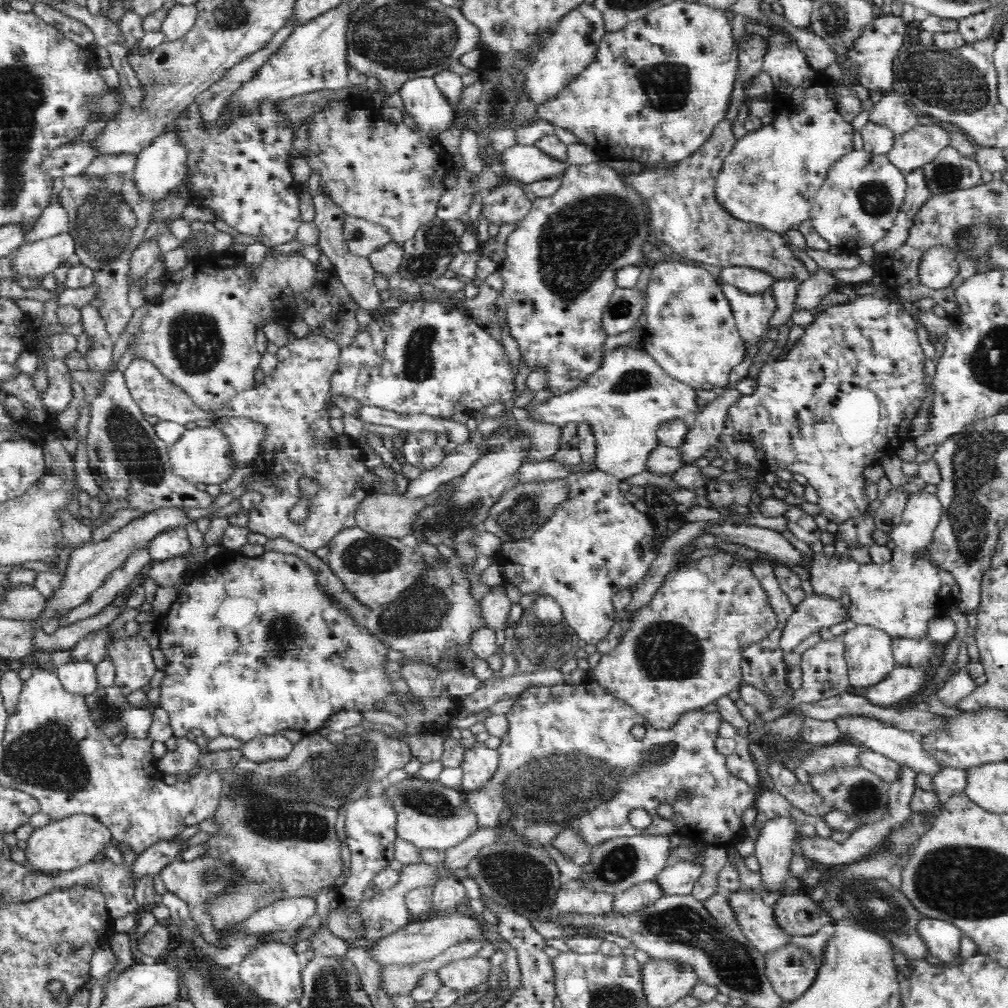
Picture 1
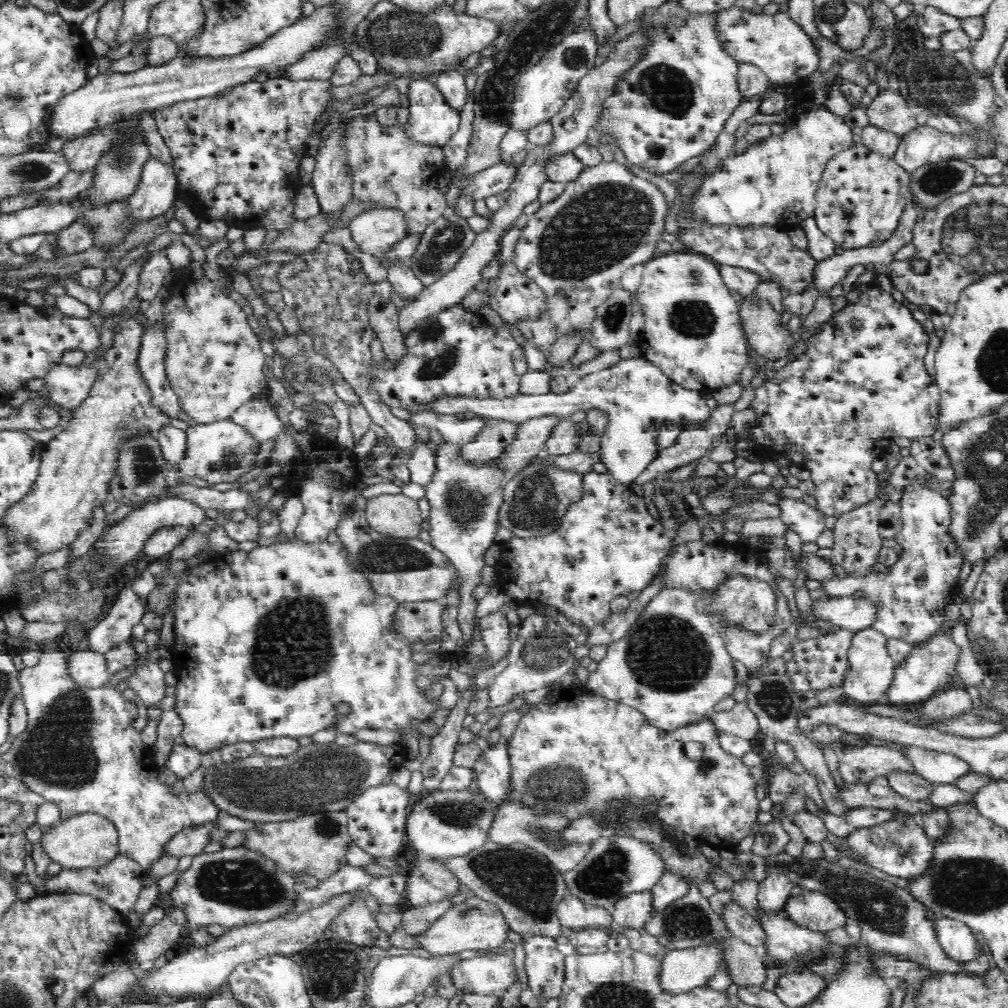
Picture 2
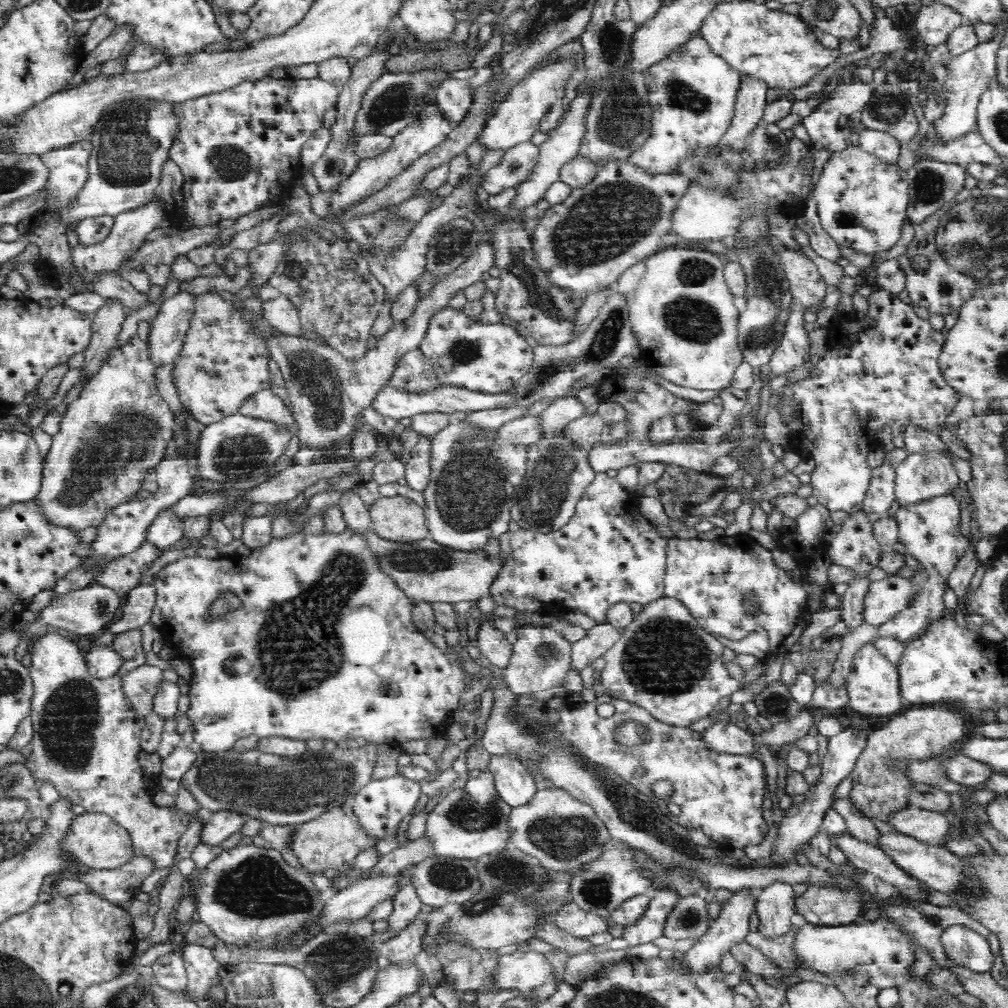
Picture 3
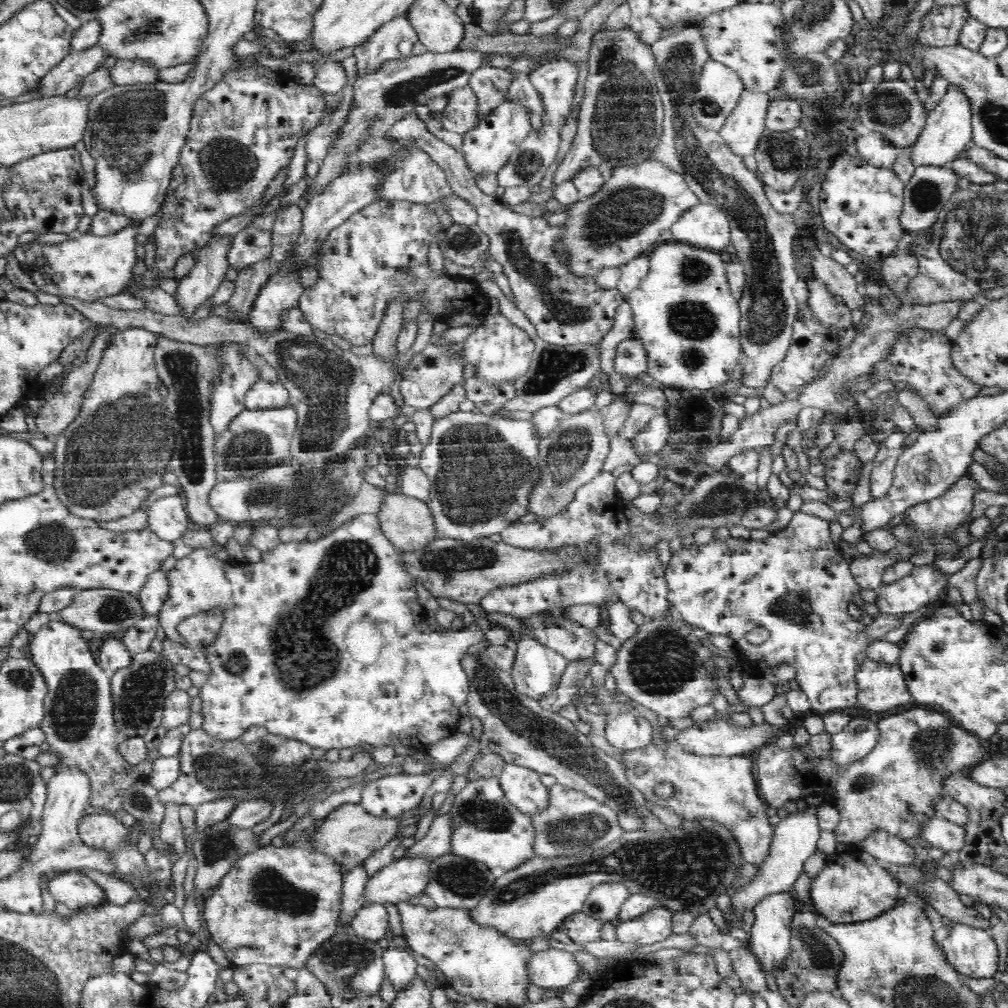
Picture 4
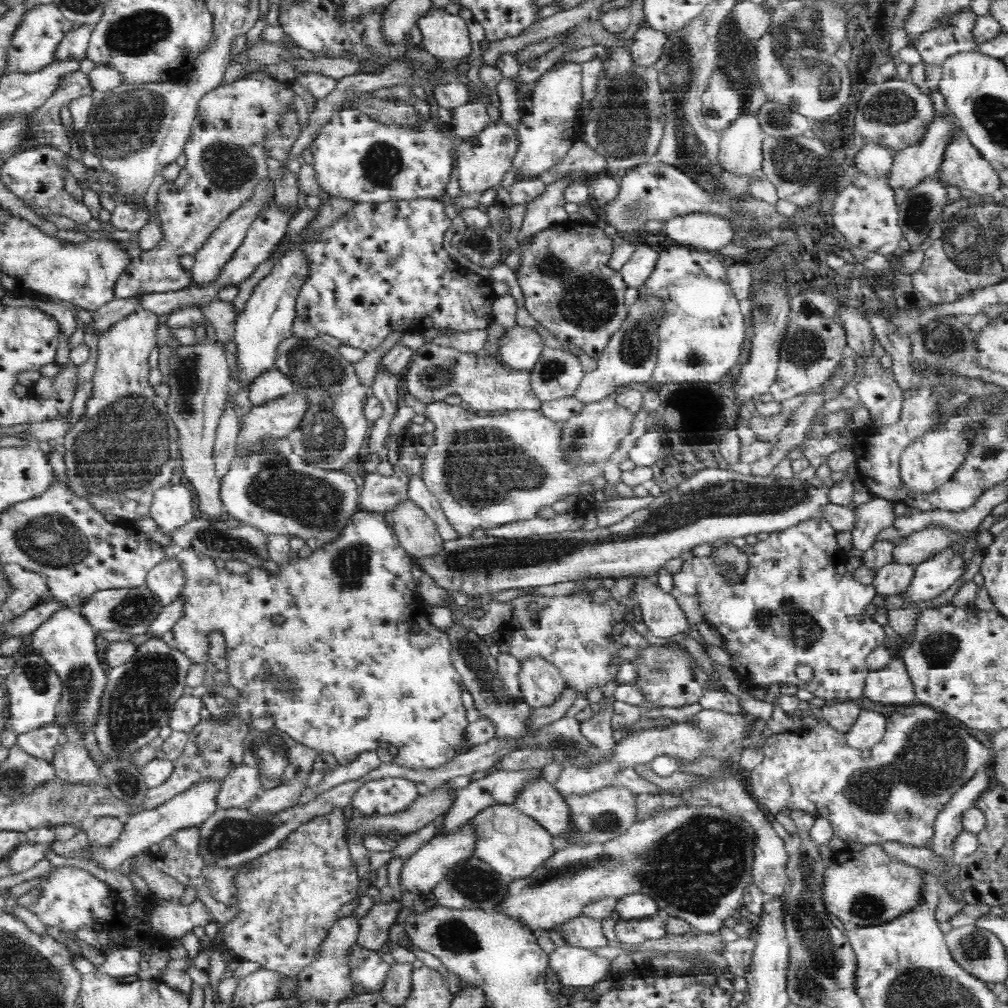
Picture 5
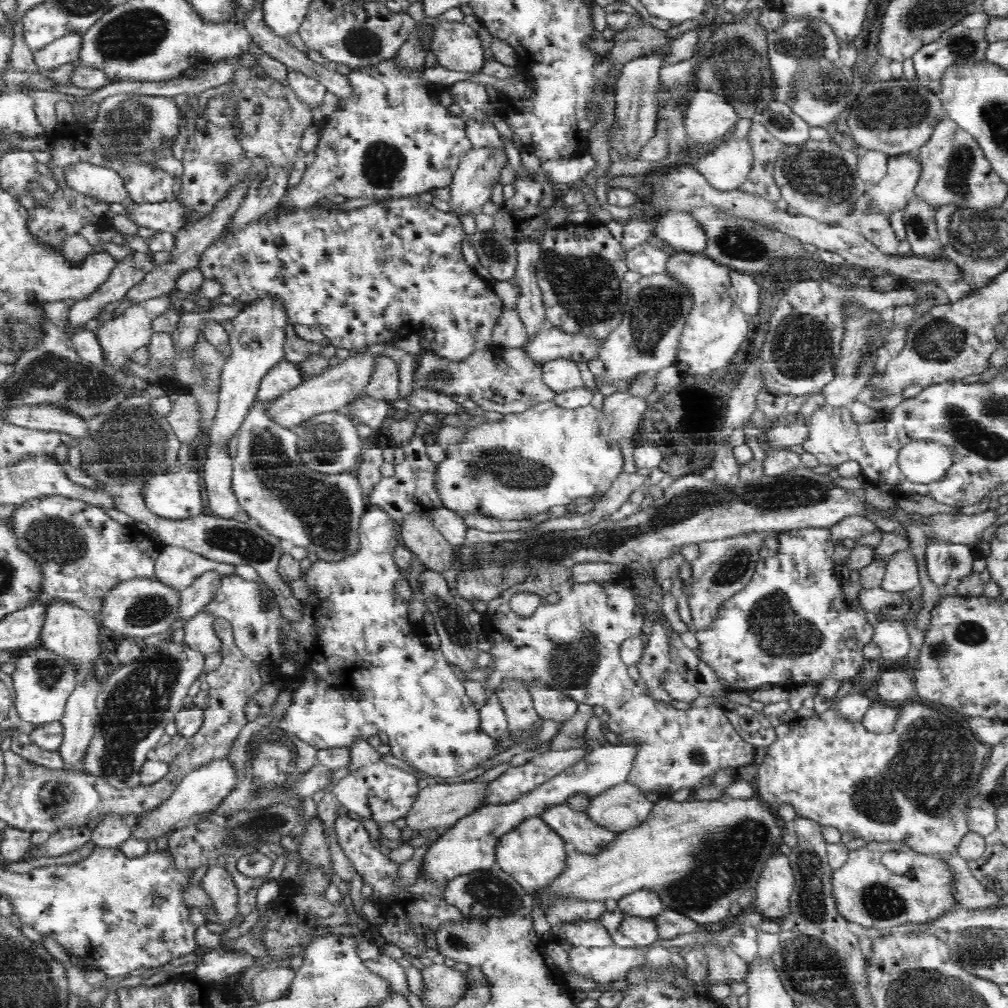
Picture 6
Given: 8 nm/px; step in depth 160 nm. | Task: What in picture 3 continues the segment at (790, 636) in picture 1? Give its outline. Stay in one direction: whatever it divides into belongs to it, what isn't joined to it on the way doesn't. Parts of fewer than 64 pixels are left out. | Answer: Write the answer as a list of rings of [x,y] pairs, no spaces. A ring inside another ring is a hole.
[[[890,575],[869,584],[864,600],[864,622],[881,625],[912,606],[922,587],[912,577]]]

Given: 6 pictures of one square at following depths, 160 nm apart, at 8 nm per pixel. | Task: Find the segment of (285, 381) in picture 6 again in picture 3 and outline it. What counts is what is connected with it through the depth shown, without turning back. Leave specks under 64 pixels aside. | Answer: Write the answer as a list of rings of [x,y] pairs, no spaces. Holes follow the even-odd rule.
[[[271,389],[261,390],[251,394],[239,408],[239,412],[246,416],[265,418],[284,424],[292,430],[292,439],[298,438],[298,428],[294,423],[294,417],[286,402],[272,392]]]

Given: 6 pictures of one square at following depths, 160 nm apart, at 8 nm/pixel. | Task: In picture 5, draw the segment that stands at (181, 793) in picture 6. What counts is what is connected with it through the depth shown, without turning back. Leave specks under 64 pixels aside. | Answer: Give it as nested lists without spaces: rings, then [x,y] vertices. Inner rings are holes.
[[[200,780],[162,806],[126,817],[125,830],[113,844],[109,847],[90,846],[82,851],[82,858],[94,862],[97,867],[103,870],[114,870],[119,868],[128,858],[133,858],[142,853],[147,854],[151,846],[160,846],[170,834],[176,833],[182,828],[201,827],[201,824],[207,822],[219,809],[218,796],[222,791],[222,786],[223,782],[220,780]]]

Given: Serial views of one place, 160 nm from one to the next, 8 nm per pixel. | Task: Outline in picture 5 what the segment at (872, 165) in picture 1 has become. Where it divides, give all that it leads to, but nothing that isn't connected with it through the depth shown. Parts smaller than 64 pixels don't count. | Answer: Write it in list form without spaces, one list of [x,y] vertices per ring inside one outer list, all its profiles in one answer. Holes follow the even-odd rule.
[[[859,171],[854,173],[852,184],[848,184],[833,200],[832,216],[836,229],[848,243],[886,256],[900,253],[898,246],[903,232],[898,224],[899,209],[896,207],[894,191],[887,178],[870,178]]]

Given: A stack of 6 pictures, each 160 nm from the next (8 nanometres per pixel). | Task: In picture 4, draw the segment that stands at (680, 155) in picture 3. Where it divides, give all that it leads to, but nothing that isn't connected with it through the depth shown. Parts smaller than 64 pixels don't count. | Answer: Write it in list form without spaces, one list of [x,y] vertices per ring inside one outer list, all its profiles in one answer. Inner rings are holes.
[[[711,60],[702,68],[692,113],[704,128],[718,132],[744,92],[742,79],[730,67]]]

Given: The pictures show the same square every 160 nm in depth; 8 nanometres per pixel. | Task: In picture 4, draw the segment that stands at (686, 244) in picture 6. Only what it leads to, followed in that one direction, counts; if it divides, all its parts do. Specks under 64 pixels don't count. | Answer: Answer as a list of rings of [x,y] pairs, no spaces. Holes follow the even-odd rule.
[[[702,202],[684,212],[671,226],[672,241],[708,250],[724,250],[731,244],[728,217],[715,206]]]

